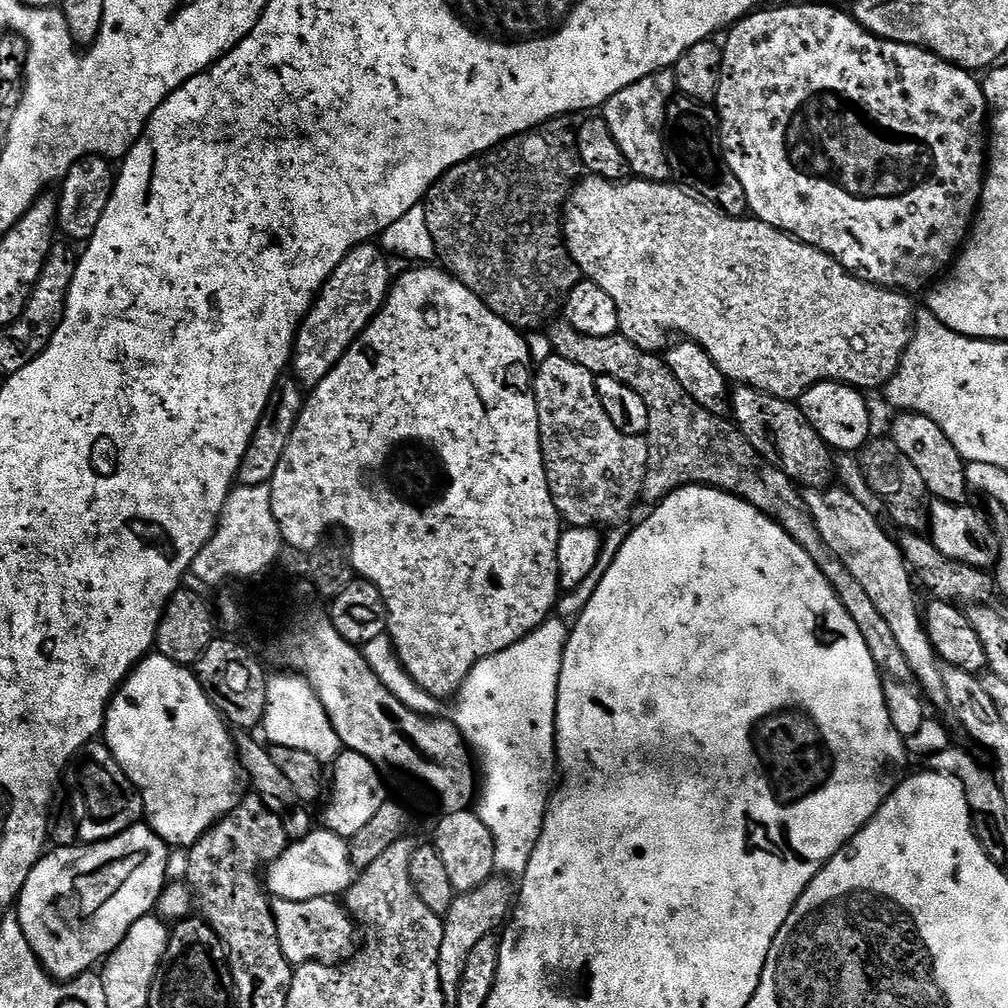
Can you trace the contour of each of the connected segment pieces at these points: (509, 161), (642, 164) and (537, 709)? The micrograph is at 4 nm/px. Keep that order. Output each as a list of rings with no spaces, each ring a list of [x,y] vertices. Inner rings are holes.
[[[568,118],[548,120],[529,132],[511,136],[490,152],[454,166],[422,201],[426,226],[430,226],[434,238],[436,260],[462,286],[478,294],[498,318],[517,330],[543,329],[561,311],[564,297],[582,279],[580,267],[572,261],[564,244],[562,223],[564,204],[582,176],[578,142],[570,121]]]
[[[665,70],[634,82],[634,86],[626,86],[626,90],[618,90],[604,105],[603,118],[610,126],[610,134],[614,134],[614,142],[626,154],[628,171],[633,177],[665,182],[673,179],[674,169],[668,162],[666,147],[666,114],[676,95],[675,71]]]
[[[551,616],[514,646],[490,658],[482,658],[482,662],[478,662],[464,679],[450,715],[451,723],[455,724],[456,731],[470,749],[482,777],[478,788],[478,815],[494,838],[496,872],[504,878],[523,877],[526,866],[530,866],[530,858],[542,834],[544,815],[548,813],[548,802],[554,791],[554,773],[557,771],[556,699],[569,631],[567,623],[564,624],[558,616]]]

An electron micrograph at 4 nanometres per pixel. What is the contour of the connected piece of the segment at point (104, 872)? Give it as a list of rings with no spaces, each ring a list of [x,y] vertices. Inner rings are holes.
[[[137,822],[114,838],[75,847],[45,851],[14,905],[30,950],[57,982],[78,978],[107,960],[130,926],[159,905],[168,880],[169,845],[147,823]]]

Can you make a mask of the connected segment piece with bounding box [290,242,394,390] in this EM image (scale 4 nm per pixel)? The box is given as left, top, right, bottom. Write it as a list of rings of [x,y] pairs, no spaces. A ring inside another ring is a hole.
[[[375,243],[360,244],[330,274],[323,288],[312,303],[312,308],[300,323],[296,342],[292,345],[291,371],[305,389],[311,390],[330,374],[332,367],[346,354],[360,331],[379,314],[388,290],[394,280],[394,272],[388,269],[389,257],[383,248]]]

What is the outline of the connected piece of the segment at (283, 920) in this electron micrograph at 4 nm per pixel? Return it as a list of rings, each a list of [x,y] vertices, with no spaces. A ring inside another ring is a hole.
[[[323,896],[306,902],[276,900],[272,913],[278,926],[278,942],[282,942],[282,954],[293,964],[342,964],[352,959],[358,951],[356,932],[358,925],[339,899]]]

